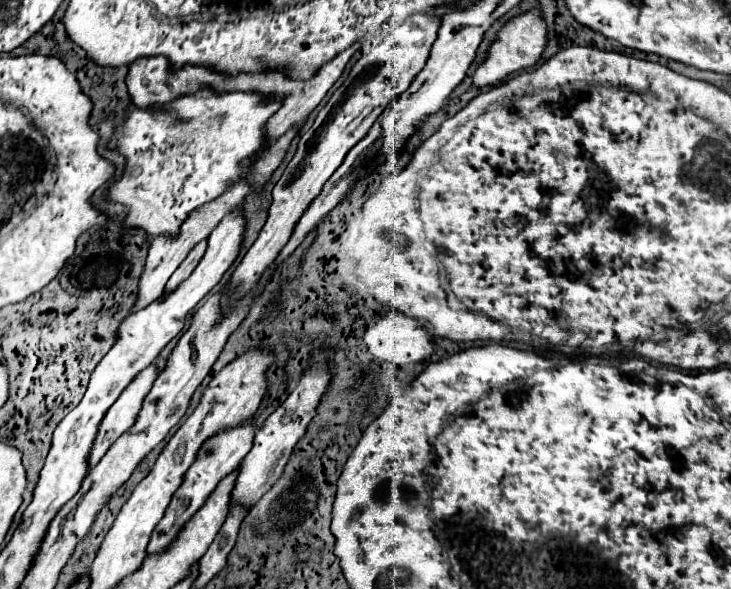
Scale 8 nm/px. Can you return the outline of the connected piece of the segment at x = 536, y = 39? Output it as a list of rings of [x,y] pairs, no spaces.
[[[531,9],[531,11],[515,15],[513,19],[509,19],[499,29],[497,39],[489,45],[487,57],[483,59],[483,63],[473,73],[473,85],[475,87],[495,85],[497,81],[503,81],[507,75],[511,75],[515,71],[533,67],[539,61],[545,47],[547,47],[547,25],[545,25],[545,19],[543,19],[543,11]]]

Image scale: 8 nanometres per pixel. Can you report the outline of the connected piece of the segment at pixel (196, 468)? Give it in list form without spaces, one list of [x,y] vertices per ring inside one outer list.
[[[261,407],[251,419],[247,419],[247,421],[243,421],[243,423],[231,427],[231,429],[225,429],[225,431],[219,431],[219,433],[211,435],[201,445],[201,449],[197,451],[195,463],[187,469],[187,473],[183,477],[183,483],[175,491],[175,495],[173,495],[173,499],[171,499],[171,503],[169,503],[165,515],[163,515],[163,519],[153,529],[149,545],[147,545],[147,553],[149,551],[161,551],[161,547],[165,547],[165,543],[169,543],[169,539],[173,539],[173,535],[177,535],[177,527],[181,527],[181,523],[185,523],[185,519],[189,519],[189,515],[195,515],[197,509],[201,509],[201,503],[205,503],[205,499],[213,491],[213,487],[217,487],[217,483],[225,475],[229,475],[233,469],[237,469],[241,465],[243,457],[253,447],[253,437],[255,437],[255,429],[257,429],[255,421],[257,421],[259,413],[261,413]]]

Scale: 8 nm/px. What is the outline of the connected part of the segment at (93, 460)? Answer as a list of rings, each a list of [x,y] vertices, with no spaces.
[[[153,365],[147,367],[121,393],[117,403],[113,403],[113,407],[109,407],[109,411],[105,413],[105,419],[99,425],[97,437],[93,441],[93,447],[89,451],[87,471],[91,471],[101,461],[101,457],[111,447],[111,443],[117,437],[121,437],[133,425],[133,419],[137,417],[137,407],[141,407],[141,399],[145,399],[145,391],[149,391],[149,387],[153,385],[155,377],[157,377],[157,369]]]

